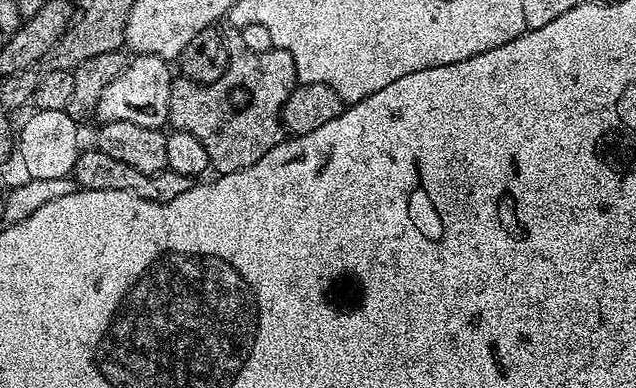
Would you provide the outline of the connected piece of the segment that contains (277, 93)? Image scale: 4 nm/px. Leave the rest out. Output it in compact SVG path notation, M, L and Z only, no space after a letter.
M242 47L236 49L236 53L234 50L230 54L227 69L221 79L208 85L186 79L175 79L171 82L170 124L175 124L176 130L191 133L202 143L210 168L216 169L214 172L219 175L235 173L238 169L257 163L257 159L261 159L265 151L284 140L285 130L281 124L283 105L297 84L293 55L289 55L289 51L274 47L264 53L254 53Z

